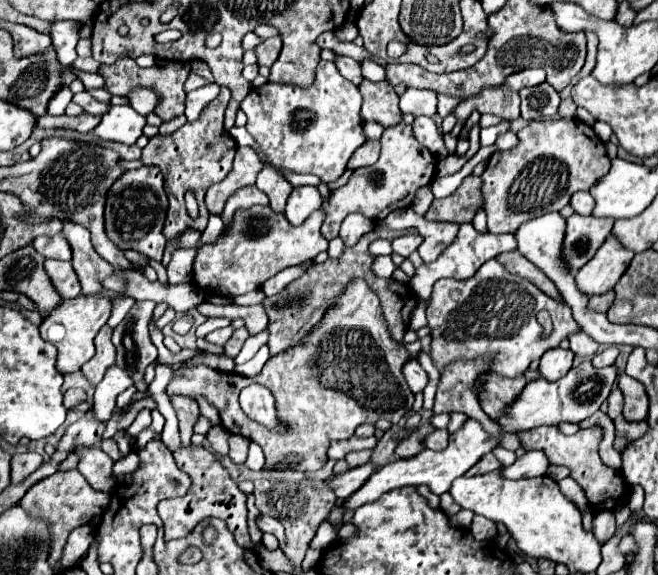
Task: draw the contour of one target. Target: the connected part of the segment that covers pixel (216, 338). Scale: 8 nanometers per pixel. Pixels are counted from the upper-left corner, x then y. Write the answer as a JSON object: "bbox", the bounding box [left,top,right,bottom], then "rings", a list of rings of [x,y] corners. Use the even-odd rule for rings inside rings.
{"bbox":[205,327,233,347],"rings":[[[225,327],[225,329],[217,329],[217,331],[209,333],[209,335],[205,337],[205,341],[209,341],[209,343],[215,343],[215,345],[221,345],[221,347],[223,347],[231,335],[233,335],[233,329],[231,329],[231,327]]]}

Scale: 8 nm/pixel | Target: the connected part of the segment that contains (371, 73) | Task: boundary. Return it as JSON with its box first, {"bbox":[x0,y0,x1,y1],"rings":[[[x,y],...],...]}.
{"bbox":[361,59,385,81],"rings":[[[363,59],[361,61],[361,71],[367,79],[373,79],[373,81],[375,81],[375,77],[377,77],[377,81],[385,79],[385,67],[377,65],[373,59]]]}

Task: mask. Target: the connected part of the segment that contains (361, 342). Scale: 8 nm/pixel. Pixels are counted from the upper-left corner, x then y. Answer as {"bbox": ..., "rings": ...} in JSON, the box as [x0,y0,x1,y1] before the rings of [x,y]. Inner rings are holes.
{"bbox":[167,279,413,471],"rings":[[[353,279],[303,341],[269,357],[259,375],[245,377],[239,373],[223,373],[205,365],[173,365],[173,379],[167,387],[167,395],[181,393],[193,399],[205,397],[217,407],[221,425],[229,433],[243,435],[261,445],[265,453],[263,469],[277,469],[289,455],[295,455],[297,465],[293,465],[293,471],[317,471],[327,461],[327,447],[331,441],[349,439],[363,423],[375,423],[379,419],[397,423],[409,413],[413,393],[401,373],[407,355],[409,353],[391,339],[377,295],[363,279]],[[251,383],[261,383],[271,389],[279,405],[279,415],[291,423],[291,433],[271,433],[265,425],[249,419],[241,411],[237,401],[239,391]]]}

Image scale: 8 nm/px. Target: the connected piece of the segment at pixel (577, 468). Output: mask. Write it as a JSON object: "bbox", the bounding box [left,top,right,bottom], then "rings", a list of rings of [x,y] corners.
{"bbox":[517,425,631,511],"rings":[[[547,425],[547,427],[535,427],[531,431],[517,433],[517,437],[521,439],[521,447],[523,449],[539,449],[539,451],[543,451],[547,455],[549,463],[569,467],[571,477],[585,489],[587,499],[591,501],[593,509],[597,509],[597,511],[601,511],[601,509],[615,509],[615,507],[621,507],[623,503],[627,503],[629,493],[631,493],[631,485],[625,483],[625,479],[619,477],[619,473],[615,469],[607,467],[601,461],[599,453],[597,453],[597,445],[603,439],[603,429],[601,427],[579,429],[575,435],[567,437],[557,427]]]}

